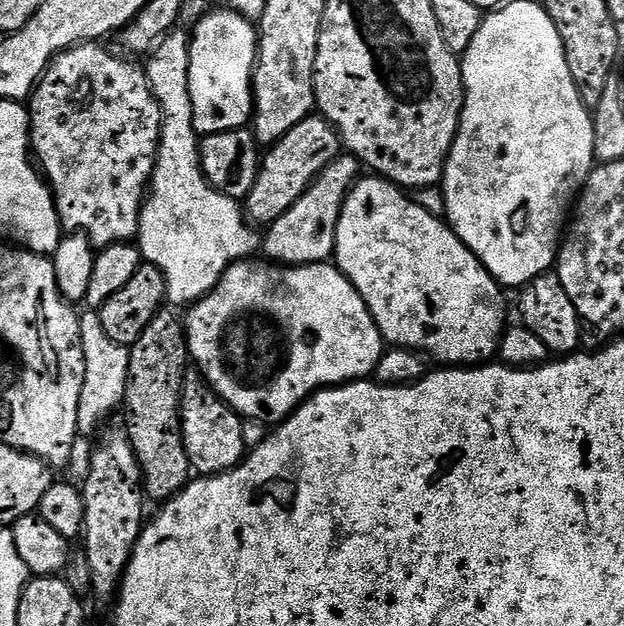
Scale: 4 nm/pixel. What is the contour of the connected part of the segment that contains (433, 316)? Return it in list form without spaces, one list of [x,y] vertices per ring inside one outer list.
[[[361,177],[352,184],[349,191],[344,208],[340,214],[338,221],[338,229],[336,230],[336,253],[334,256],[335,266],[354,285],[354,289],[358,289],[358,293],[362,297],[362,301],[366,301],[366,309],[370,309],[370,313],[374,317],[374,321],[378,325],[380,335],[383,337],[385,344],[394,347],[406,347],[410,351],[419,351],[423,353],[429,360],[437,359],[437,364],[451,365],[456,369],[468,369],[473,365],[484,365],[488,358],[495,356],[500,349],[500,338],[506,330],[506,322],[504,323],[504,295],[501,284],[493,279],[492,274],[481,265],[480,259],[472,250],[459,239],[455,231],[448,226],[444,219],[435,219],[430,213],[426,213],[426,209],[422,209],[422,205],[418,205],[415,198],[408,199],[403,190],[391,183],[388,179],[379,177]]]

